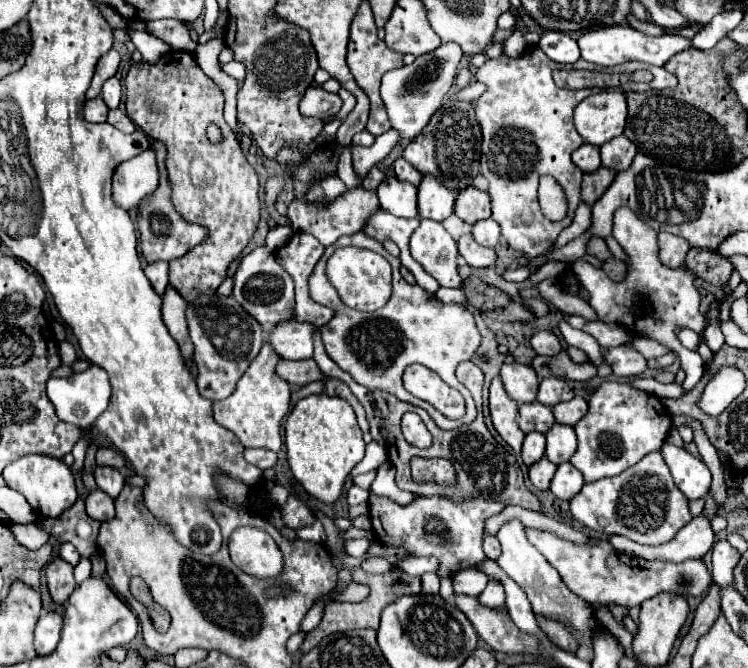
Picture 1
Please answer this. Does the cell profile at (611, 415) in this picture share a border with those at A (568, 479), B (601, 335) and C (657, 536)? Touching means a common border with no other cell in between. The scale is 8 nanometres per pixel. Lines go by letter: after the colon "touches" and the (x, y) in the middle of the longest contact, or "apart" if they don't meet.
A: touches (578, 471)
B: apart
C: touches (635, 463)

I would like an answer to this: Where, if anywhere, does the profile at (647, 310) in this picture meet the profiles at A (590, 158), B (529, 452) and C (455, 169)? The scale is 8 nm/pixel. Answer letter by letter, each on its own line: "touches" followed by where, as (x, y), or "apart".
A: apart
B: apart
C: apart

